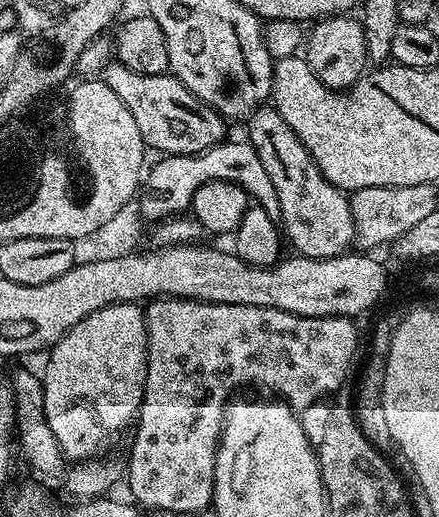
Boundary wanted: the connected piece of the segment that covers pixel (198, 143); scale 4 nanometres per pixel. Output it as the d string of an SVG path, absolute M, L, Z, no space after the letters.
M114 59L102 70L100 77L112 91L116 91L116 95L120 95L120 103L132 111L132 119L136 119L136 127L140 127L144 144L151 150L159 149L159 154L203 153L227 136L227 122L220 114L209 105L201 104L196 95L169 72L142 77Z

